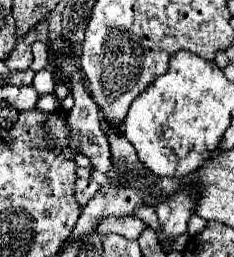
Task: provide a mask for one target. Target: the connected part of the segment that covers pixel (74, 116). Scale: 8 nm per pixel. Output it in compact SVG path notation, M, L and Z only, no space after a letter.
M79 72L69 74L69 82L71 82L69 92L75 98L75 106L69 112L69 126L77 130L77 136L83 142L81 154L85 154L93 162L95 170L107 174L111 170L111 148L105 130L99 124L97 104L85 90L85 82Z

